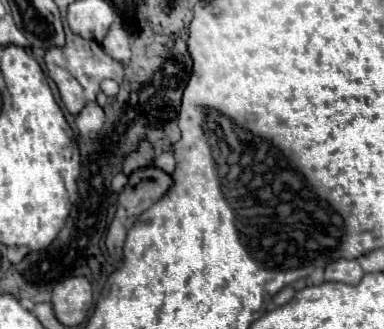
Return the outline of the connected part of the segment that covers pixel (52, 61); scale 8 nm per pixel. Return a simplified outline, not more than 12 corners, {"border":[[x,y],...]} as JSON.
{"border":[[76,36],[48,50],[48,76],[72,116],[96,100],[100,82],[124,68],[100,44]]}

